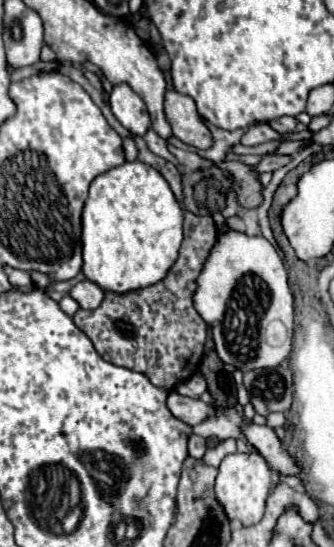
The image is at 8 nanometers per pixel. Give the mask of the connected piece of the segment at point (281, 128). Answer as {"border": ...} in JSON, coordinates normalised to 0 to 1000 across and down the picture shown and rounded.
{"border":[[[841,212],[835,219],[811,219],[805,230],[811,230],[823,241],[865,245],[865,241],[883,241],[883,234],[889,234],[889,216],[877,216],[877,212]]]}

